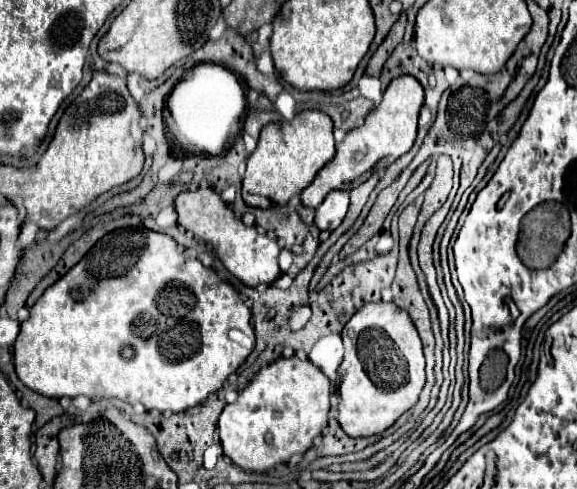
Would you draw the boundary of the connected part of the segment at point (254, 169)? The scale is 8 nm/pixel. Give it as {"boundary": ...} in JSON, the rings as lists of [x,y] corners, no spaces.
{"boundary":[[[305,109],[291,121],[269,123],[261,129],[257,149],[249,155],[243,175],[243,201],[251,207],[273,207],[287,203],[295,193],[301,193],[313,177],[335,157],[333,121],[319,109]]]}

